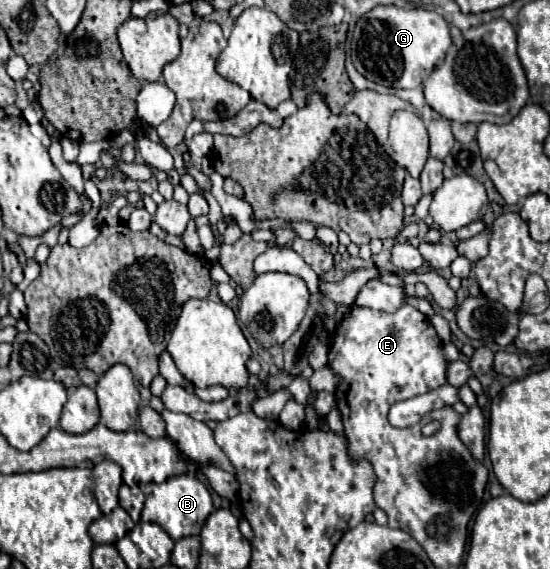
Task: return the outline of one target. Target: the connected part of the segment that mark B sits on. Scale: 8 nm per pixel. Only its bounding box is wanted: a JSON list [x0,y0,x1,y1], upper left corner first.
[141,475,213,541]

